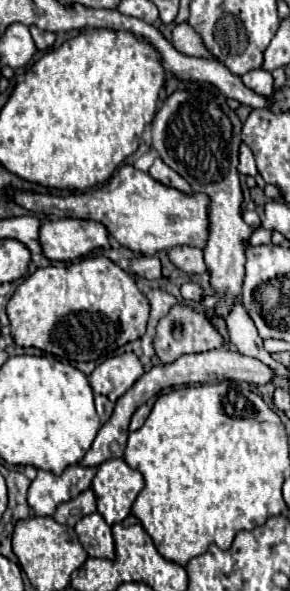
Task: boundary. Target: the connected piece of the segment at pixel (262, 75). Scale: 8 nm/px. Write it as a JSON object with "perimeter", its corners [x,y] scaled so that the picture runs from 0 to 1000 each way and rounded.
{"perimeter":[[[872,117],[845,127],[831,127],[838,144],[852,144],[852,151],[893,157],[893,161],[934,161],[941,157],[941,130],[934,124],[907,120],[907,117]]]}

